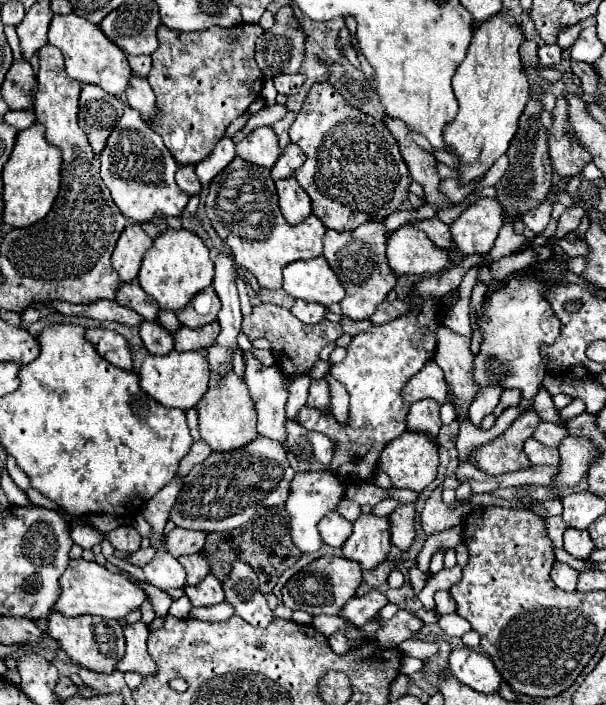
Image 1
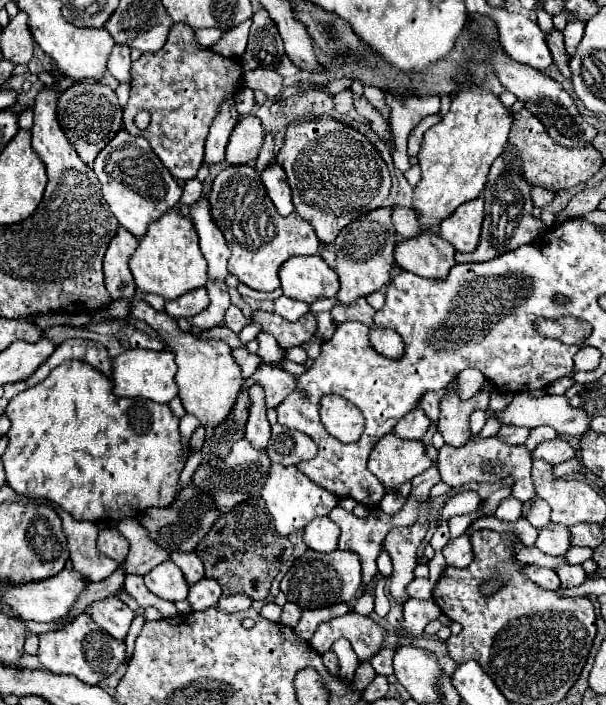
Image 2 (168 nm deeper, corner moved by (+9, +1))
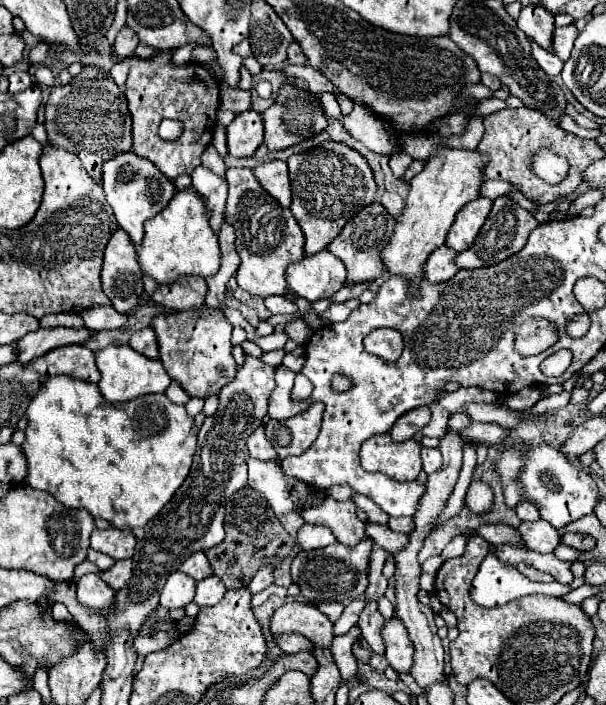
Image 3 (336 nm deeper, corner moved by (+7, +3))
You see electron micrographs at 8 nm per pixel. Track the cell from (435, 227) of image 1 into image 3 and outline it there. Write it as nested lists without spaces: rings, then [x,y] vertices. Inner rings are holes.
[[[385,193],[385,195],[381,197],[381,203],[385,205],[387,213],[393,215],[395,219],[403,213],[403,207],[405,207],[405,201],[403,201],[399,195],[395,195],[395,193]]]

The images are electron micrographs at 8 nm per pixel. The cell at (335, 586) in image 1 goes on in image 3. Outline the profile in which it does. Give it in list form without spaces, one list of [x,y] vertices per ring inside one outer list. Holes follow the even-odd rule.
[[[361,541],[355,547],[333,543],[329,547],[315,549],[315,551],[299,551],[291,563],[293,583],[299,585],[301,595],[313,605],[321,605],[329,601],[337,601],[343,605],[351,603],[365,591],[369,549],[371,549],[371,541]]]

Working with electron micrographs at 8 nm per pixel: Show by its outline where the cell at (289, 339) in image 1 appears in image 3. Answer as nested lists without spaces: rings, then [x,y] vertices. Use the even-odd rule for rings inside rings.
[[[293,321],[285,325],[285,333],[299,345],[305,347],[309,343],[309,337],[313,335],[313,331],[309,329],[309,325],[305,321]]]

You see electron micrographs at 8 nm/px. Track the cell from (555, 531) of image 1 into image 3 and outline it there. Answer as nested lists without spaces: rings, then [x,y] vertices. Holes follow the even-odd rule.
[[[522,500],[515,510],[521,521],[537,521],[539,519],[539,509],[535,507],[533,501]]]

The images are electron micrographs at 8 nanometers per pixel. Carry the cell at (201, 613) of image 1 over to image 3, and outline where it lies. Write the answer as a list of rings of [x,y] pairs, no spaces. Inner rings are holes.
[[[261,569],[253,579],[251,579],[251,583],[249,583],[249,591],[251,591],[251,595],[255,595],[255,593],[261,593],[267,585],[271,585],[273,583],[273,573],[271,573],[271,569]]]

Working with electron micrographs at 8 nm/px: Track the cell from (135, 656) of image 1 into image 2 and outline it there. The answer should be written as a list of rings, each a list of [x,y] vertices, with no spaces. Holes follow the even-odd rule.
[[[117,597],[93,603],[91,607],[87,607],[87,615],[91,615],[91,619],[95,619],[99,627],[103,627],[119,641],[127,637],[129,625],[133,621],[133,611]]]

